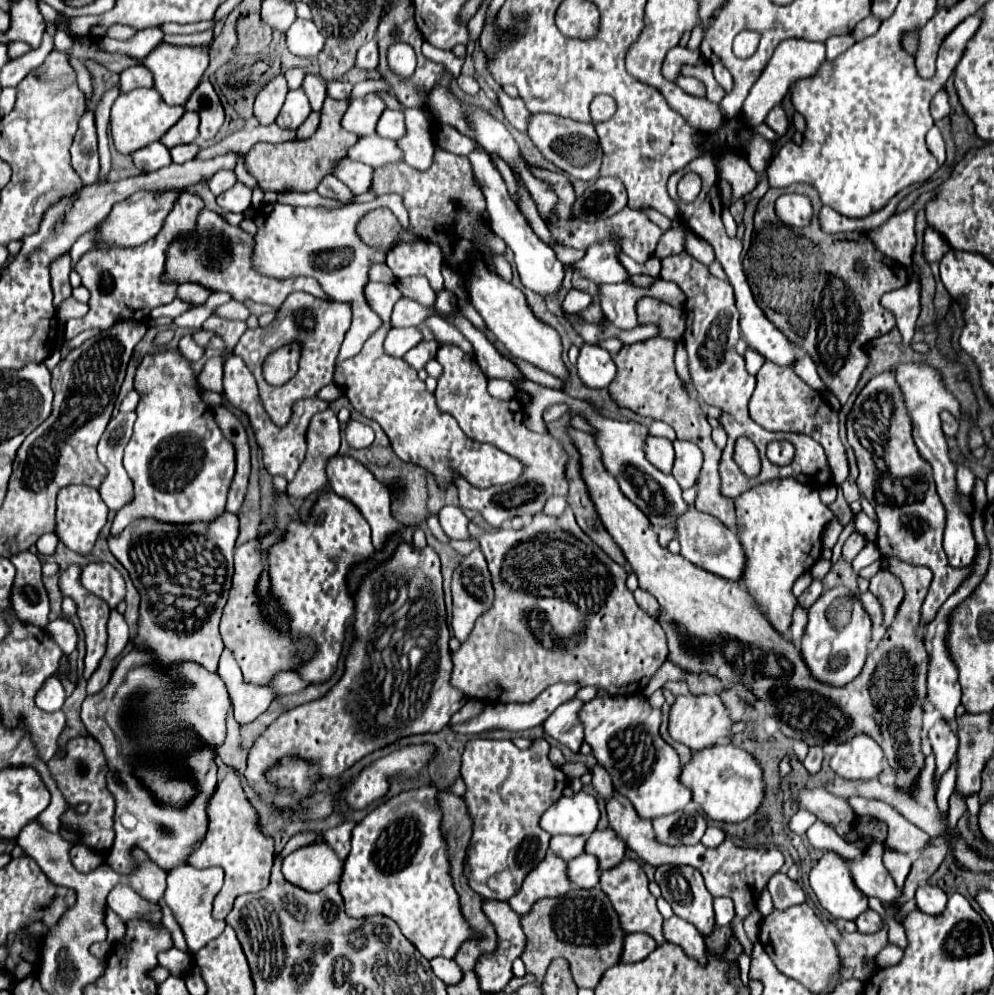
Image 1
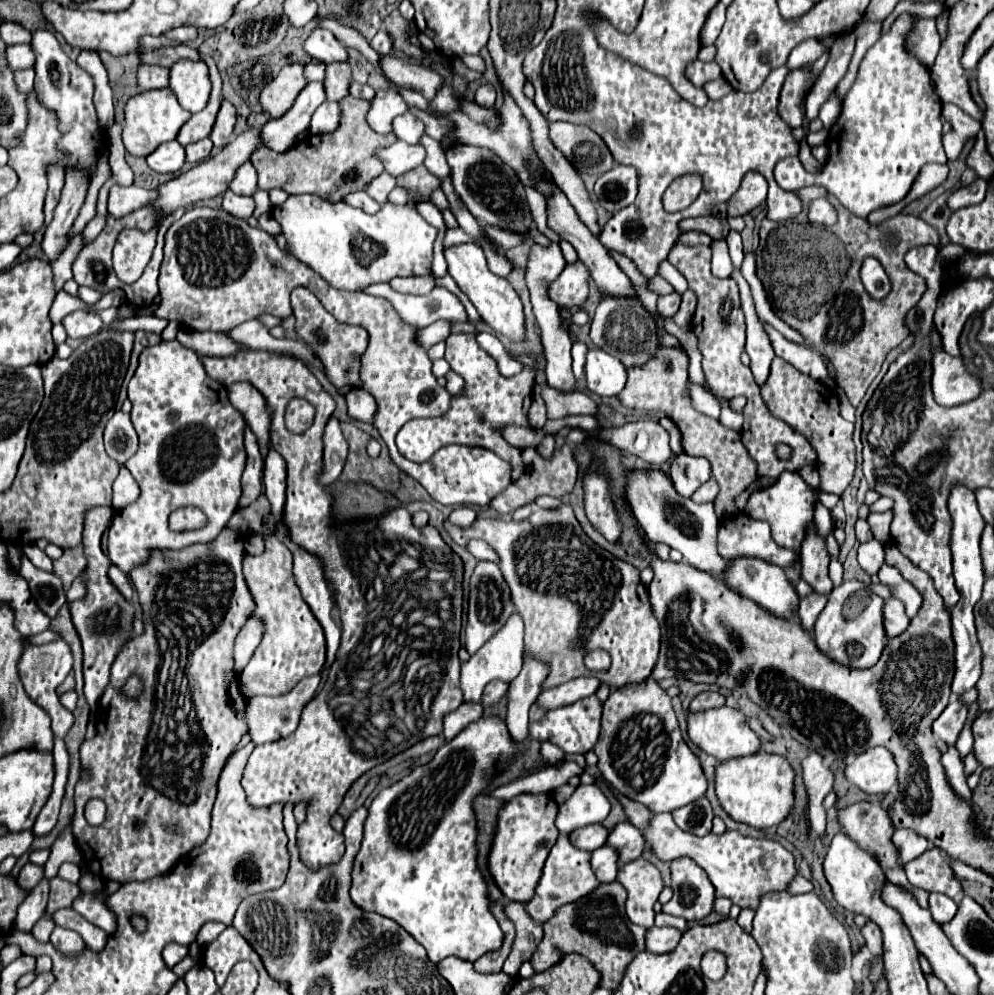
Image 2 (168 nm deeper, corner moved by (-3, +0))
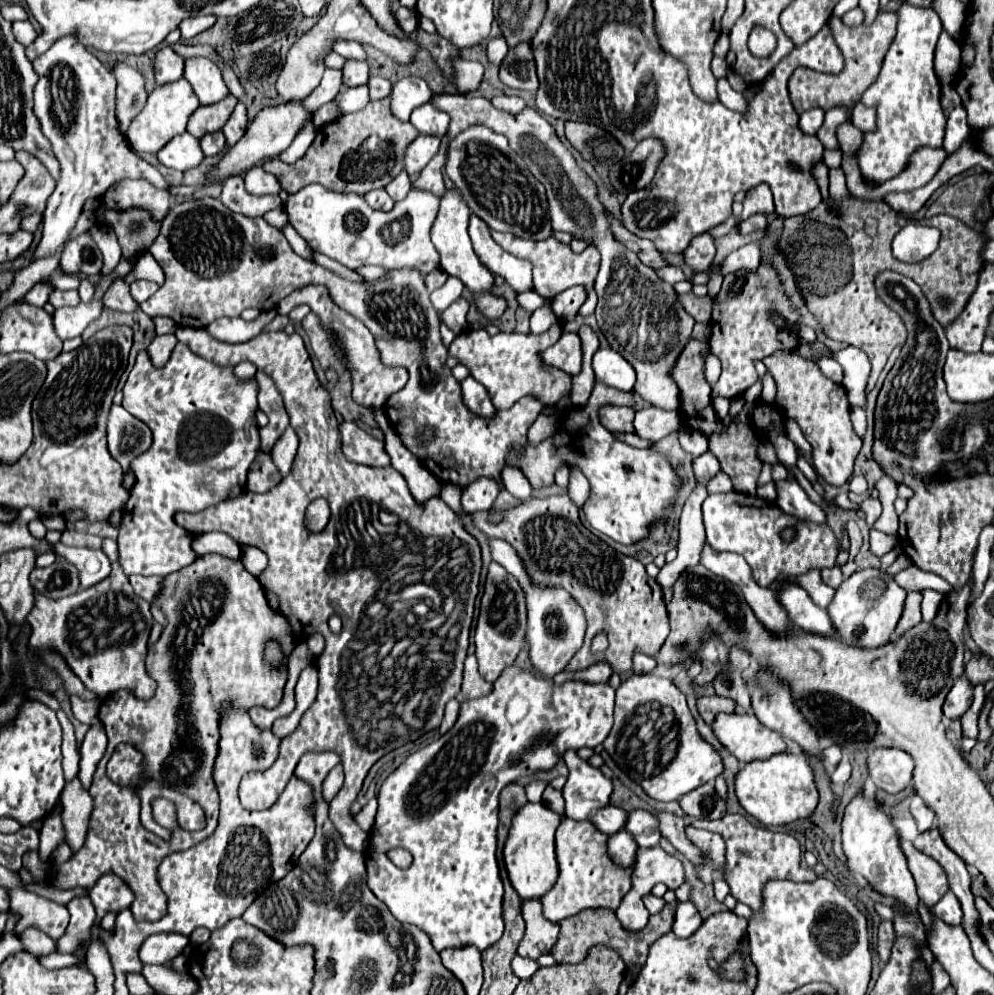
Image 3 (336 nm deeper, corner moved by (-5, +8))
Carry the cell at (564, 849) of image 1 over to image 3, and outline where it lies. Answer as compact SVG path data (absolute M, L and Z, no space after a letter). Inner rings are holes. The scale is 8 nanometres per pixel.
M608 804L608 806L604 806L602 810L598 810L590 818L592 818L592 822L596 822L598 830L604 830L604 834L616 834L618 830L624 828L628 812L622 810L622 808L618 808L618 806Z

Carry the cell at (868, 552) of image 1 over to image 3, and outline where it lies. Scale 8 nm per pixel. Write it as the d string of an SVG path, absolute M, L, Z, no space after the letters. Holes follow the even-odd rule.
M874 528L870 530L870 550L872 550L872 554L884 556L884 554L890 552L896 544L898 544L898 538L896 538L896 536L878 532L878 530L874 530Z

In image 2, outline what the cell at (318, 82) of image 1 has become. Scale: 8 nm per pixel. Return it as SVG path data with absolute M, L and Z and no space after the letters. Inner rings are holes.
M344 62L328 64L324 76L324 90L328 100L342 100L348 94L350 84L350 66Z

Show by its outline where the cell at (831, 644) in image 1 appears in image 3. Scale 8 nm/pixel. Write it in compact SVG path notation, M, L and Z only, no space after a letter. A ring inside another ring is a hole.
M866 568L854 572L836 590L828 614L838 630L838 636L858 648L878 648L888 642L888 632L894 632L902 610L904 610L906 590L894 582L894 576L882 572L880 568Z

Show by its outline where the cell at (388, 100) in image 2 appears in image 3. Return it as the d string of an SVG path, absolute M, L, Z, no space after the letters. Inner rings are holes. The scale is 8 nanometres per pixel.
M408 76L394 84L392 88L392 114L396 114L400 120L408 120L412 110L418 108L424 102L430 102L434 92L428 88L428 84L422 78Z

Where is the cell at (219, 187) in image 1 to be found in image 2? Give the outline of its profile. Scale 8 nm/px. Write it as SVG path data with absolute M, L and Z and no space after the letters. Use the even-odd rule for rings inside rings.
M246 162L236 170L236 174L234 174L232 182L230 182L230 190L236 192L236 194L252 196L256 188L258 188L256 186L256 170L254 170L254 166L250 162Z

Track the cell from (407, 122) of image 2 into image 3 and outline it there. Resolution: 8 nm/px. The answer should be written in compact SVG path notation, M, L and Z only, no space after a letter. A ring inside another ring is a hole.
M422 104L418 106L412 116L410 122L422 132L422 134L432 134L432 136L444 136L450 124L450 116L444 114L442 110L438 110L434 104Z

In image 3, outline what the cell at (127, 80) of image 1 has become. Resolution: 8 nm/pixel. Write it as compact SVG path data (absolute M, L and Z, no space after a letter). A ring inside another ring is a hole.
M170 46L158 50L156 54L156 82L170 84L184 76L184 58L176 54Z

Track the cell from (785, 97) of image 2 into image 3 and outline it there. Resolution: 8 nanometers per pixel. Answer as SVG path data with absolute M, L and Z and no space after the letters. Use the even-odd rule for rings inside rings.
M878 12L876 20L870 26L846 26L840 18L832 18L832 34L836 38L836 44L840 44L840 50L844 54L844 70L836 74L820 74L808 68L796 68L794 74L788 80L788 92L790 100L794 104L794 110L802 114L806 108L822 108L830 110L834 106L842 106L846 110L852 110L854 104L860 102L864 90L876 80L882 60L888 52L888 46L896 34L896 24L898 24L898 14L896 12Z

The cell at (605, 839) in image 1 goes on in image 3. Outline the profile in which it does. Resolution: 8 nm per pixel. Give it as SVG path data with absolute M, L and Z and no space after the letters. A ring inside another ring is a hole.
M632 810L628 814L628 822L624 826L630 834L634 834L636 842L640 848L652 848L660 840L660 828L658 828L658 818L650 810Z

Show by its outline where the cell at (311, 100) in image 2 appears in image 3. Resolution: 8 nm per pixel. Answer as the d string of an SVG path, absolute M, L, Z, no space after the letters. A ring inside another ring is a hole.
M326 68L320 86L308 98L304 98L302 102L304 102L304 106L308 106L310 112L316 112L322 104L336 98L336 94L340 92L340 86L342 86L342 70Z

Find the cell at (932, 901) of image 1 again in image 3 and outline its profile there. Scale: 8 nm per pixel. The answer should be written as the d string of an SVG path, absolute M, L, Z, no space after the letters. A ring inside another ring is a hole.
M952 892L944 894L944 898L934 906L934 916L950 926L960 926L962 924L962 908L960 908L958 898Z

